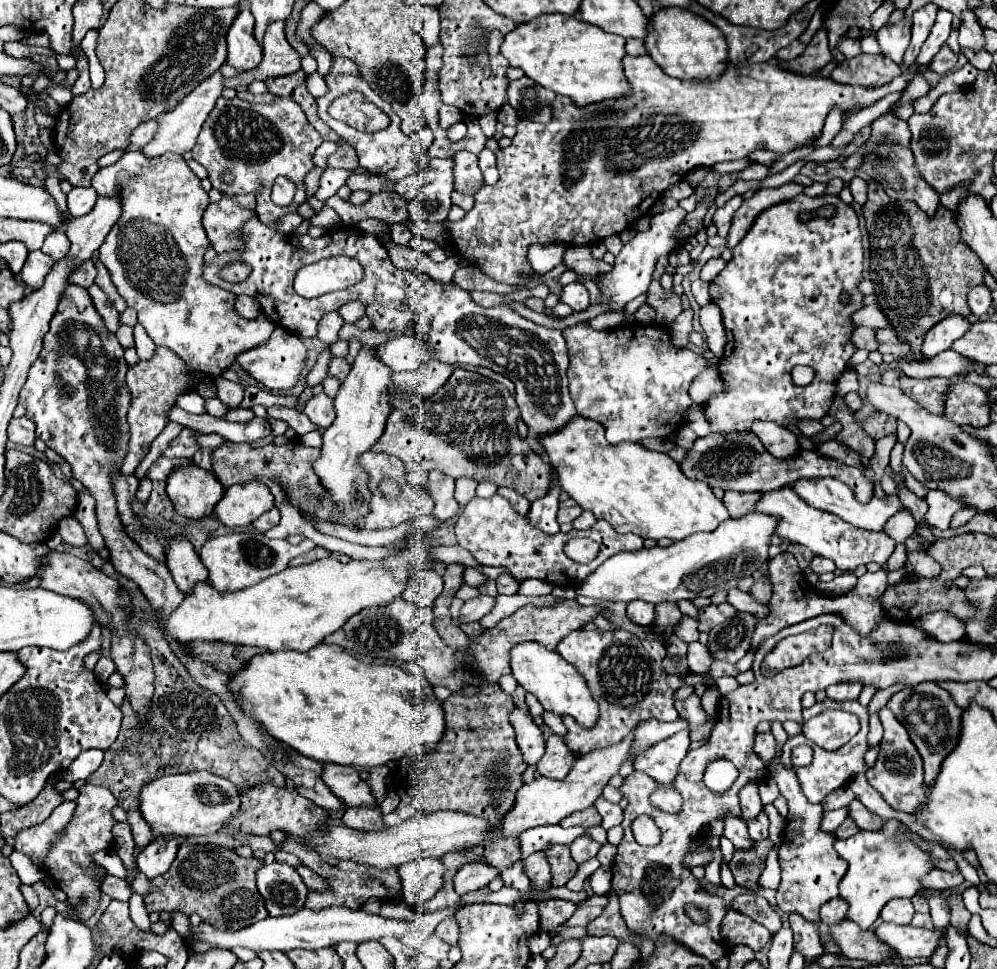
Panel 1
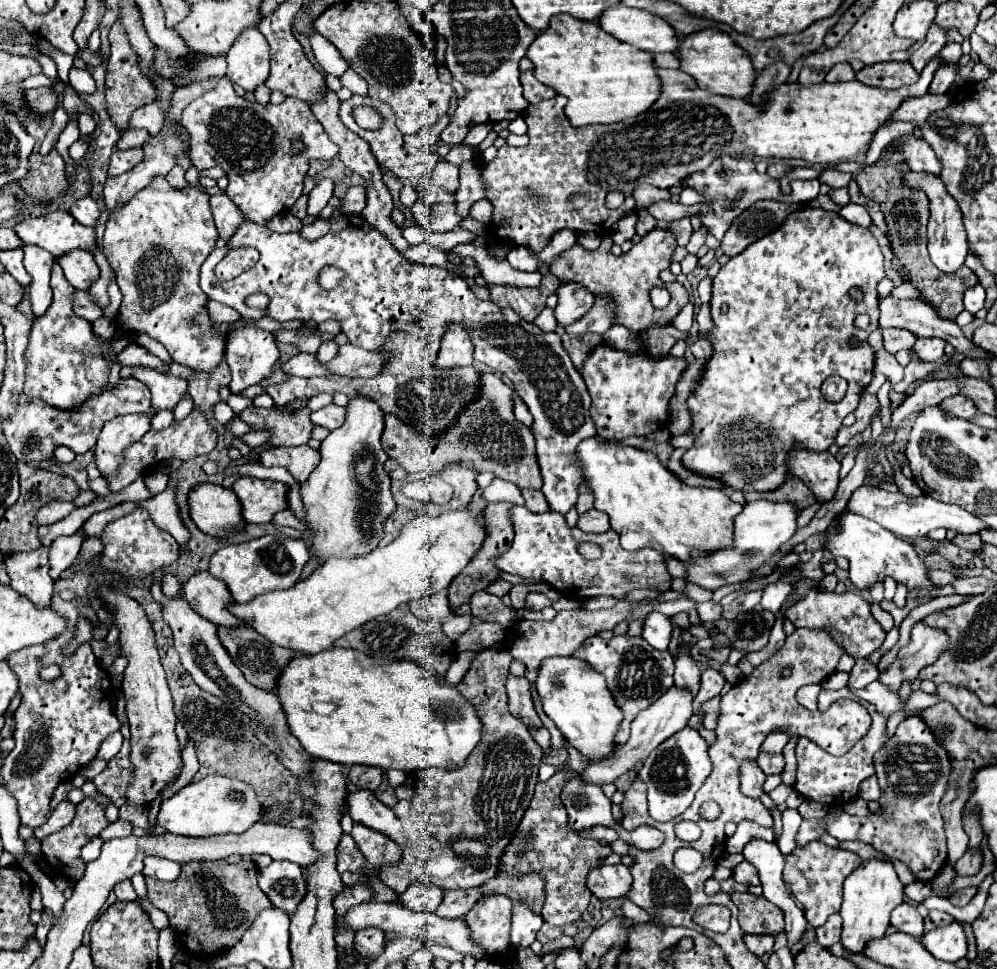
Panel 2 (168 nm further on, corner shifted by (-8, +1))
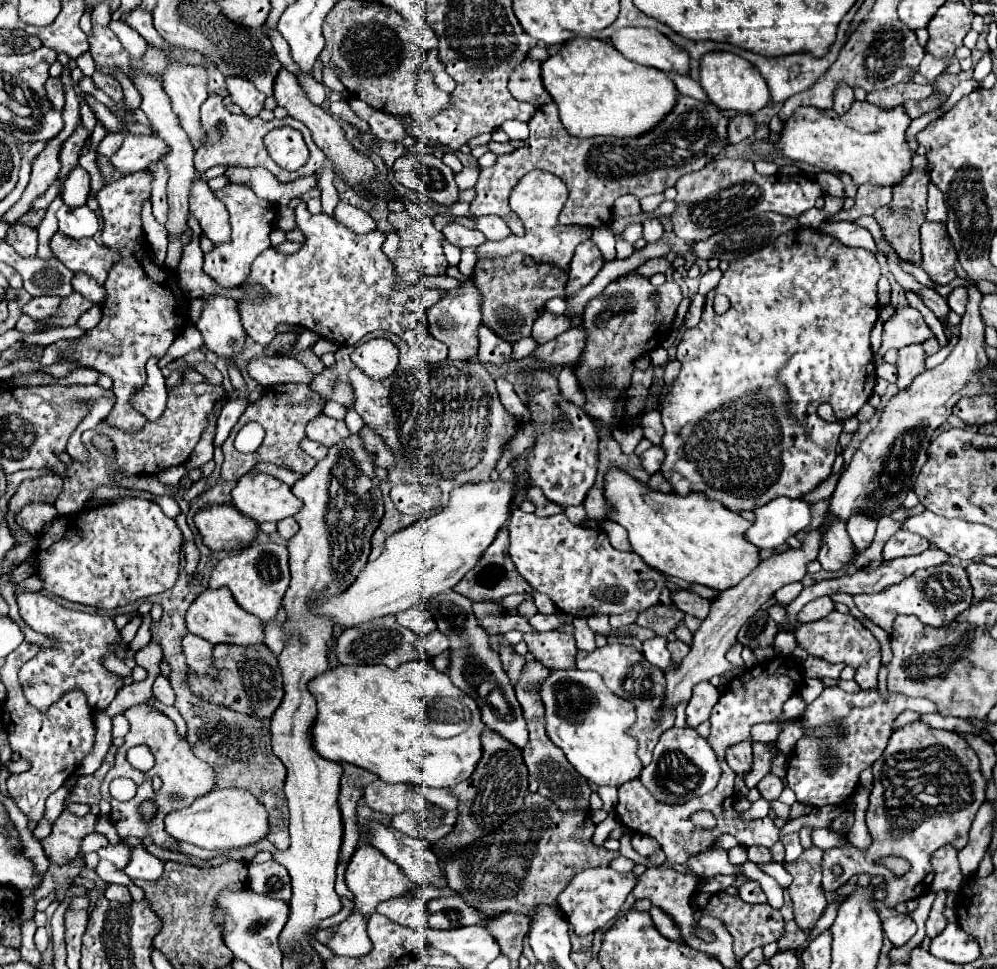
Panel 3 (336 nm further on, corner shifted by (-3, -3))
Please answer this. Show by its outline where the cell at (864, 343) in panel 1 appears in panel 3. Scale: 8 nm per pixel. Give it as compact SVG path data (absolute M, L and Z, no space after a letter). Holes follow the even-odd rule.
M899 309L883 325L881 351L885 353L889 349L903 349L911 343L923 343L931 335L931 329L925 325L923 315L917 309Z

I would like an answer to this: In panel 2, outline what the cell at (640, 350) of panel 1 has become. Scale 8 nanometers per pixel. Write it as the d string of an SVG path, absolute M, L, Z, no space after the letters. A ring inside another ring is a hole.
M598 345L586 359L582 377L592 397L592 419L596 431L604 439L624 439L630 435L648 435L666 427L668 401L686 369L684 357L662 357L658 361L648 355L630 355L610 345Z

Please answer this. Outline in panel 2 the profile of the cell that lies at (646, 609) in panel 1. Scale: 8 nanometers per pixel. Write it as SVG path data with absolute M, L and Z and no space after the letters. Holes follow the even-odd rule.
M652 611L652 613L646 617L642 637L644 637L652 647L656 647L658 651L668 651L668 643L670 643L670 639L672 639L670 619L668 619L666 615L662 615L662 613Z

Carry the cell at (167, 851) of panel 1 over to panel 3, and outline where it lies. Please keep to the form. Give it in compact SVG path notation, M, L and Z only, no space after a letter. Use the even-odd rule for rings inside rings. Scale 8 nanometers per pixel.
M145 845L143 847L133 847L131 851L131 861L125 867L125 873L131 879L147 879L147 881L155 881L159 879L159 875L163 875L163 861L153 857Z

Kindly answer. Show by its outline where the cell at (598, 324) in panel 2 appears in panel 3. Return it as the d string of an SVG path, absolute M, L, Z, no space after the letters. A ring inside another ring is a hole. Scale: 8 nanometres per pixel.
M583 325L571 327L563 335L559 335L553 341L547 341L539 345L533 353L535 359L543 361L545 365L569 365L577 363L579 355L583 353L583 343L587 341Z

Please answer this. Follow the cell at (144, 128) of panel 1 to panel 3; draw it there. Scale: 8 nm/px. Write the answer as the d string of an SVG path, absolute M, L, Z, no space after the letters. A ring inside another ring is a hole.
M107 133L105 139L99 143L97 153L99 153L99 155L105 155L105 157L111 157L111 155L121 147L123 139L125 139L123 133Z

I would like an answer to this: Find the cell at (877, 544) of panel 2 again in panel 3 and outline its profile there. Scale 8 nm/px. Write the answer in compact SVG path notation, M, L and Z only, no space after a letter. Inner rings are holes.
M939 565L931 569L919 569L913 575L905 577L901 583L883 589L881 593L855 595L853 601L867 619L883 627L887 633L891 633L891 625L899 615L915 615L925 625L931 625L931 627L941 627L941 625L951 623L961 611L965 611L973 603L973 591L971 591L971 585L963 567ZM929 577L931 577L931 595L927 595Z

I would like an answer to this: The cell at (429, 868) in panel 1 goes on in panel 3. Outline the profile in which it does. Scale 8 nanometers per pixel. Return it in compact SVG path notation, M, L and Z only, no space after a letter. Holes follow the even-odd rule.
M403 895L399 899L383 901L379 903L377 913L389 917L391 921L403 927L415 927L415 929L427 927L427 905L417 897Z

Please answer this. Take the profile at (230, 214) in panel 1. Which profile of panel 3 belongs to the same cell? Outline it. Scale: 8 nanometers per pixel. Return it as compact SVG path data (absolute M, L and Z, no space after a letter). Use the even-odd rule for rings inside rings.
M193 181L189 209L197 217L197 221L201 223L201 229L207 233L213 245L227 243L227 239L231 237L229 215L223 203L215 199L215 193L209 189L207 183Z

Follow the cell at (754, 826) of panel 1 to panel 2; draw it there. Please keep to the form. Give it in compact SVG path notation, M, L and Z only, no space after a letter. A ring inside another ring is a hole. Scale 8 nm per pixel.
M744 821L744 823L738 825L736 833L732 837L728 837L726 851L728 853L736 853L736 847L744 847L752 839L774 841L774 831L768 829L768 827L758 827L758 823L752 823L752 821Z

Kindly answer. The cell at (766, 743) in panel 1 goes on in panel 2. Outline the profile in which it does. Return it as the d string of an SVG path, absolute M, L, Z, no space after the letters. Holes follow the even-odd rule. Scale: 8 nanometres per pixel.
M760 753L756 761L760 763L760 769L762 769L766 775L778 775L778 773L782 773L782 769L784 769L784 757L782 757L782 755Z

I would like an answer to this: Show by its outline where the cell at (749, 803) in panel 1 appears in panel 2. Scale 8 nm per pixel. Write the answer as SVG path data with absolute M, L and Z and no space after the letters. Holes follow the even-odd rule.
M746 759L740 765L740 785L742 785L744 795L760 797L764 779L766 779L766 775L762 773L762 769L758 767L758 763L754 759Z

